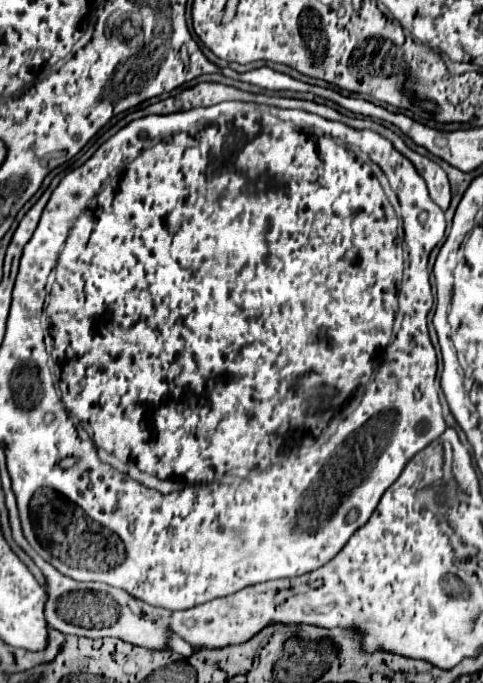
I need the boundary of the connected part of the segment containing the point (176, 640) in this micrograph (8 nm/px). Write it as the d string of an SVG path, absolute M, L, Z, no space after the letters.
M170 633L170 649L172 651L176 651L176 653L180 653L182 657L190 657L192 655L192 647L186 643L186 641L182 641L178 635L174 635L174 633Z

